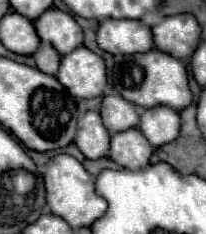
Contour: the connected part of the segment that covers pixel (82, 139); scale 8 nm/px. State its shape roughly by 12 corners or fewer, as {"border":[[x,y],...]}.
{"border":[[99,112],[79,116],[75,144],[89,160],[107,156]]}

